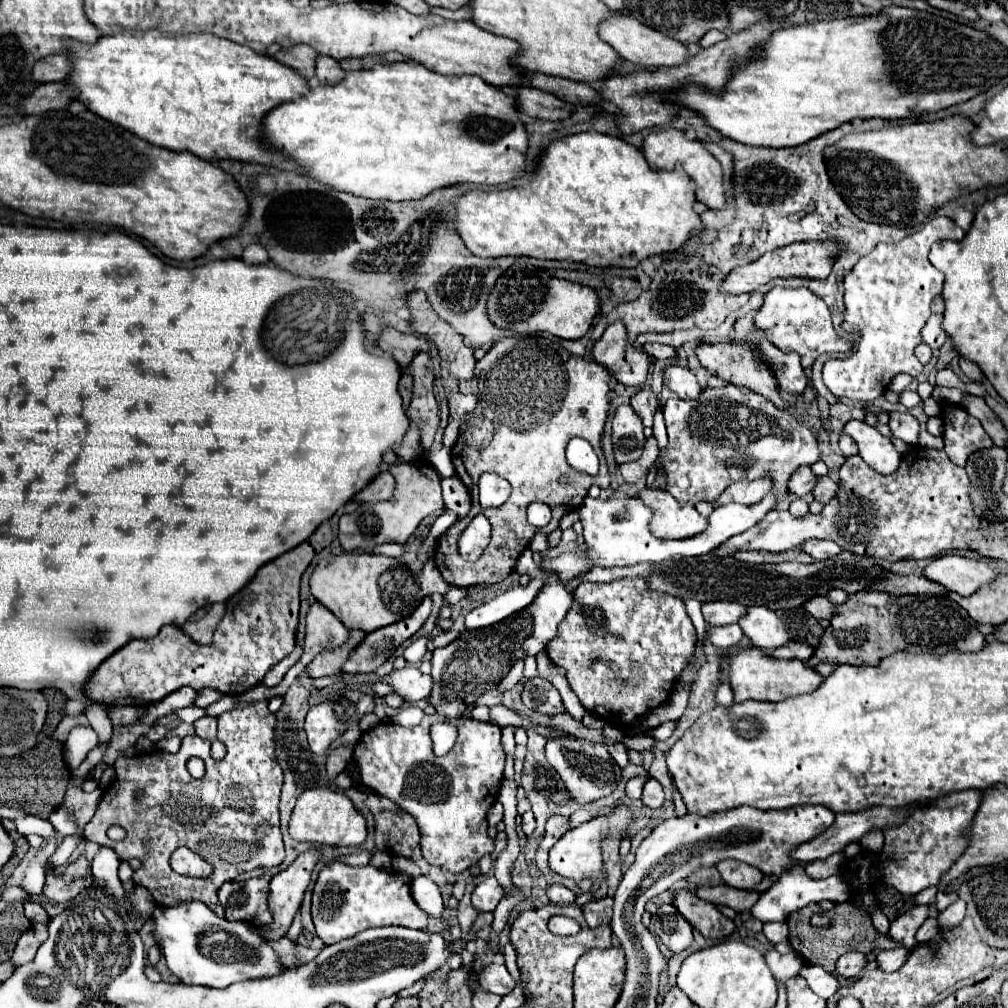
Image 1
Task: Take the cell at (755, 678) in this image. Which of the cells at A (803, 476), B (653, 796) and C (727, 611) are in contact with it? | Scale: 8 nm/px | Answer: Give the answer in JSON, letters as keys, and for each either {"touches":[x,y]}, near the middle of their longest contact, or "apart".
{"A":"apart","B":"apart","C":"apart"}

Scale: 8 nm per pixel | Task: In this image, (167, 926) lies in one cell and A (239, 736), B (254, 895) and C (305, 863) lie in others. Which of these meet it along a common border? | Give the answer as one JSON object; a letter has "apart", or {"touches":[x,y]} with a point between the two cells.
{"A":{"touches":[192,901]},"B":{"touches":[242,921]},"C":{"touches":[263,936]}}

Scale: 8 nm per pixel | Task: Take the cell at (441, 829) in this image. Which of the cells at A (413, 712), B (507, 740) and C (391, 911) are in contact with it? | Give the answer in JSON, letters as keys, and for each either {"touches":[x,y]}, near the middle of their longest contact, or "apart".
{"A":{"touches":[409,726]},"B":{"touches":[501,743]},"C":"apart"}

